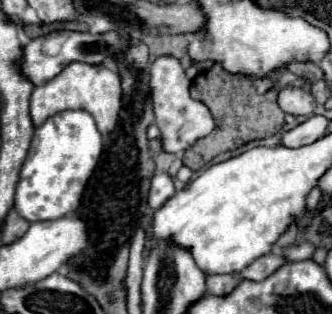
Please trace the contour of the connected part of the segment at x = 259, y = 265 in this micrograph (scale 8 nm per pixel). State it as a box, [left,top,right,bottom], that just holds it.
[241,253,287,281]

